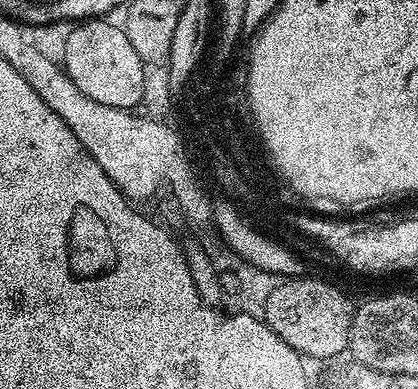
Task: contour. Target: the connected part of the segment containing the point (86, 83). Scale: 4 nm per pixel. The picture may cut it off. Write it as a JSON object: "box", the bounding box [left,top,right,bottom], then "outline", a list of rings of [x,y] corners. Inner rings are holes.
{"box":[62,19,146,110],"outline":[[[88,19],[71,30],[62,66],[89,99],[105,103],[105,107],[134,110],[145,101],[146,71],[143,60],[133,51],[126,28],[110,25],[107,19]]]}

